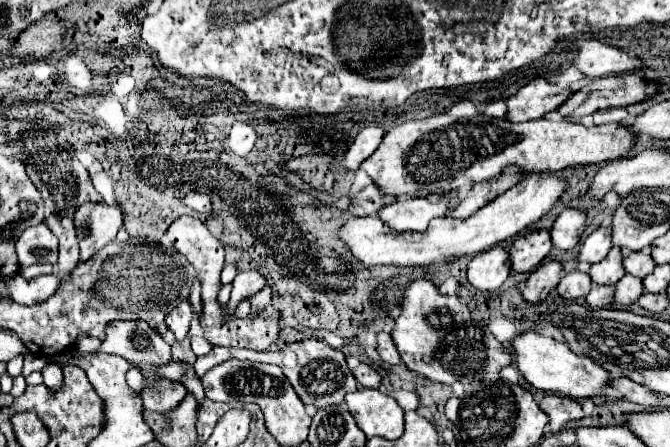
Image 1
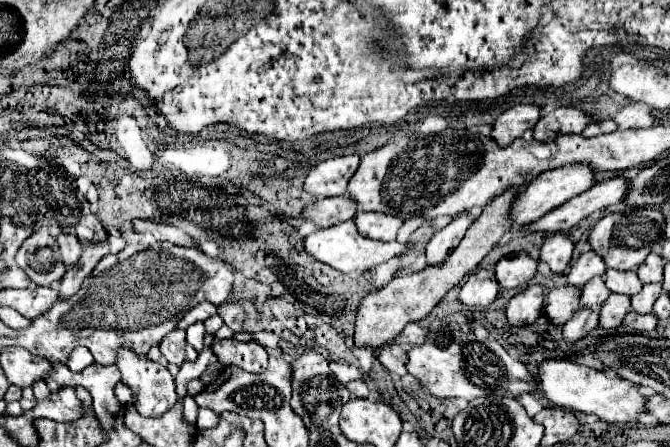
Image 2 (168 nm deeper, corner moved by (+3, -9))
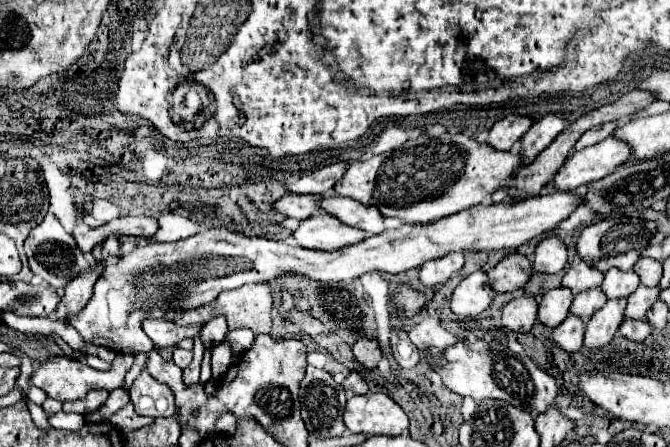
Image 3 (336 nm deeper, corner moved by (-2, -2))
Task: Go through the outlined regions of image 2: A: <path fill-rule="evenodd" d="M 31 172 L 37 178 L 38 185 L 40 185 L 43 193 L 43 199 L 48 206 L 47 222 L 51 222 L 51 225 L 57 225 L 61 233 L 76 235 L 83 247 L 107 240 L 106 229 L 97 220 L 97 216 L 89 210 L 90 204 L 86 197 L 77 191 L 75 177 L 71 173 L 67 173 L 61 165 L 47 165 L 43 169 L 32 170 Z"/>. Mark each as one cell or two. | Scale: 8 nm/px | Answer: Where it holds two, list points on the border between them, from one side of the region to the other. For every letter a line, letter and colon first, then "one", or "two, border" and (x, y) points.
A: one

